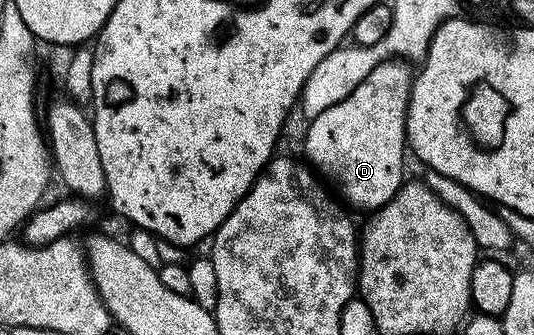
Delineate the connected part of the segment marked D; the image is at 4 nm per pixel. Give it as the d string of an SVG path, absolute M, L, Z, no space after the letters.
M397 57L381 62L349 97L325 109L307 125L306 160L321 175L335 181L349 205L369 213L387 204L405 179L403 153L407 151L407 107L413 82L409 67L406 60Z

